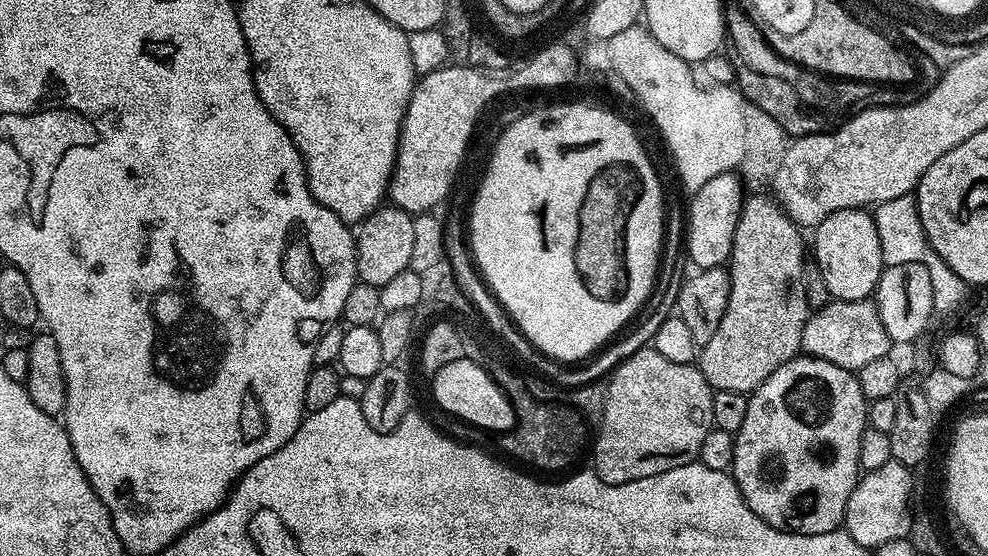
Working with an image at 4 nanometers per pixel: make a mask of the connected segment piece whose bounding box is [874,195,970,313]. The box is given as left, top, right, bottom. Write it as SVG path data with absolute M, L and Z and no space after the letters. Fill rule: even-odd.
M911 195L875 205L874 219L878 238L882 242L885 265L898 266L906 262L918 262L930 270L930 286L934 290L934 309L937 313L952 312L967 298L969 285L962 278L958 278L958 274L954 274L954 270L950 270L950 266L946 266L946 262L942 262L942 258L930 246L918 218L918 206Z

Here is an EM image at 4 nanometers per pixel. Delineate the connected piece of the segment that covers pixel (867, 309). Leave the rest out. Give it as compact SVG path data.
M866 299L832 300L826 306L815 309L802 330L800 347L803 355L816 356L855 374L869 362L889 355L894 345L886 334L886 326L882 326L882 318L878 318L875 303Z

